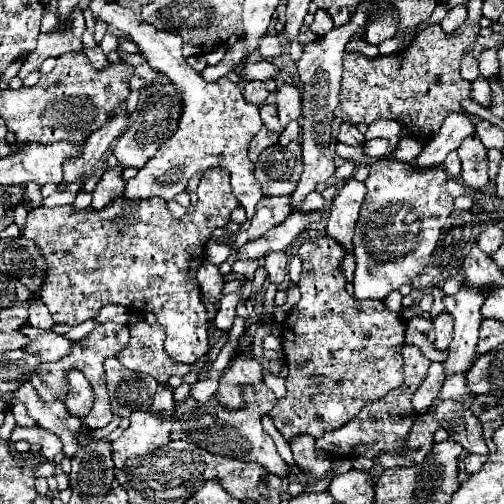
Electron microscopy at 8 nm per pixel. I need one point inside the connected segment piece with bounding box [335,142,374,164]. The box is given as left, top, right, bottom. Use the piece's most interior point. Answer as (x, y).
(349, 153)

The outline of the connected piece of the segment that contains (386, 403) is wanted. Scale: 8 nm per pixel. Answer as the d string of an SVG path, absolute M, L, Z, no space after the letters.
M404 346L402 348L404 356L404 384L382 400L377 400L366 404L355 418L347 422L340 428L327 432L316 440L316 446L320 450L330 452L334 458L352 458L352 456L364 456L370 460L376 460L380 454L390 452L390 454L402 454L406 446L406 436L412 428L412 422L406 422L408 416L414 414L412 408L412 394L420 388L420 384L426 378L428 372L428 358L416 348L416 346Z

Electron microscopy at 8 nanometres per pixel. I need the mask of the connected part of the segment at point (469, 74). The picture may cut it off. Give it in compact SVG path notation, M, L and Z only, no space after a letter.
M492 34L492 36L488 36L488 38L480 36L480 38L474 42L474 46L470 48L470 52L464 54L462 64L460 64L460 76L462 76L464 80L468 80L468 82L476 80L476 78L478 78L478 58L480 58L480 52L484 52L486 46L496 46L496 44L500 44L500 42L502 42L500 34L498 34L498 36Z

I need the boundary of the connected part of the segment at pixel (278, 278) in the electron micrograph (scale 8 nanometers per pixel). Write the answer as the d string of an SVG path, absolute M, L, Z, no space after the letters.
M270 252L266 256L266 272L268 280L282 284L286 280L286 268L288 268L288 254L286 252Z

